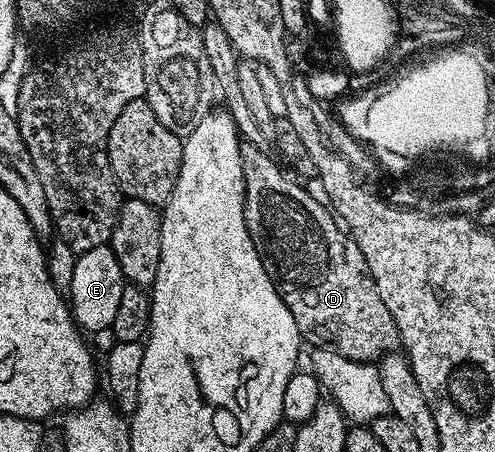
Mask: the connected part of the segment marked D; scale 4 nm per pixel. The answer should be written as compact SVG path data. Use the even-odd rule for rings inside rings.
M242 142L240 160L244 164L244 220L255 248L265 261L266 271L278 289L278 295L286 301L286 307L296 320L303 343L314 348L335 350L350 361L362 363L373 363L383 354L397 351L400 343L396 320L392 320L392 312L388 312L384 300L380 300L380 292L376 292L368 264L364 264L364 252L360 252L339 219L328 209L327 203L322 200L317 202L305 190L305 185L295 181L285 169L282 171L269 156L256 144Z

